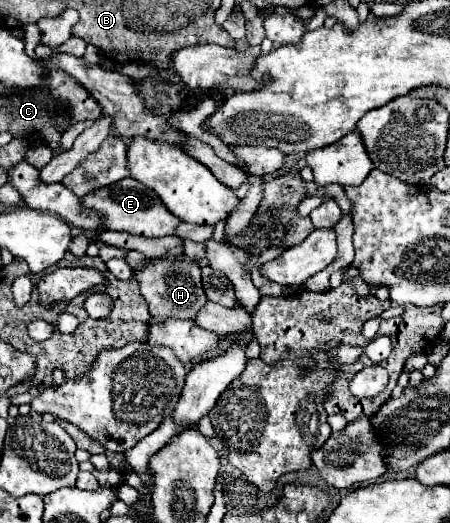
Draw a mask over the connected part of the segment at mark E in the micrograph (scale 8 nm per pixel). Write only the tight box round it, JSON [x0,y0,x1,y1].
[81,178,179,238]

